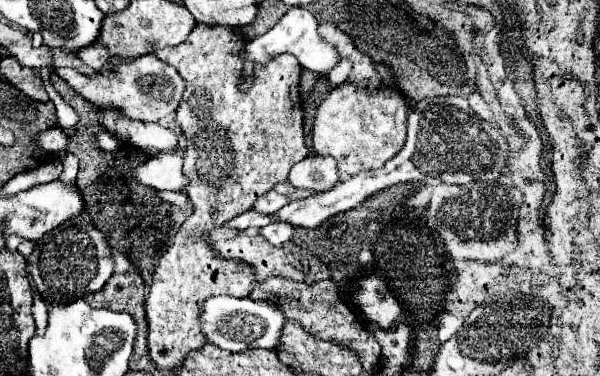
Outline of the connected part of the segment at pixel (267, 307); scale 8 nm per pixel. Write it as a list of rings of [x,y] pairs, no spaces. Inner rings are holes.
[[[210,297],[204,303],[202,331],[206,333],[210,343],[232,353],[240,353],[240,351],[256,349],[256,347],[274,349],[278,345],[278,337],[282,337],[284,323],[286,323],[286,317],[282,315],[282,309],[270,301],[254,301],[250,297],[244,297],[244,299]]]

